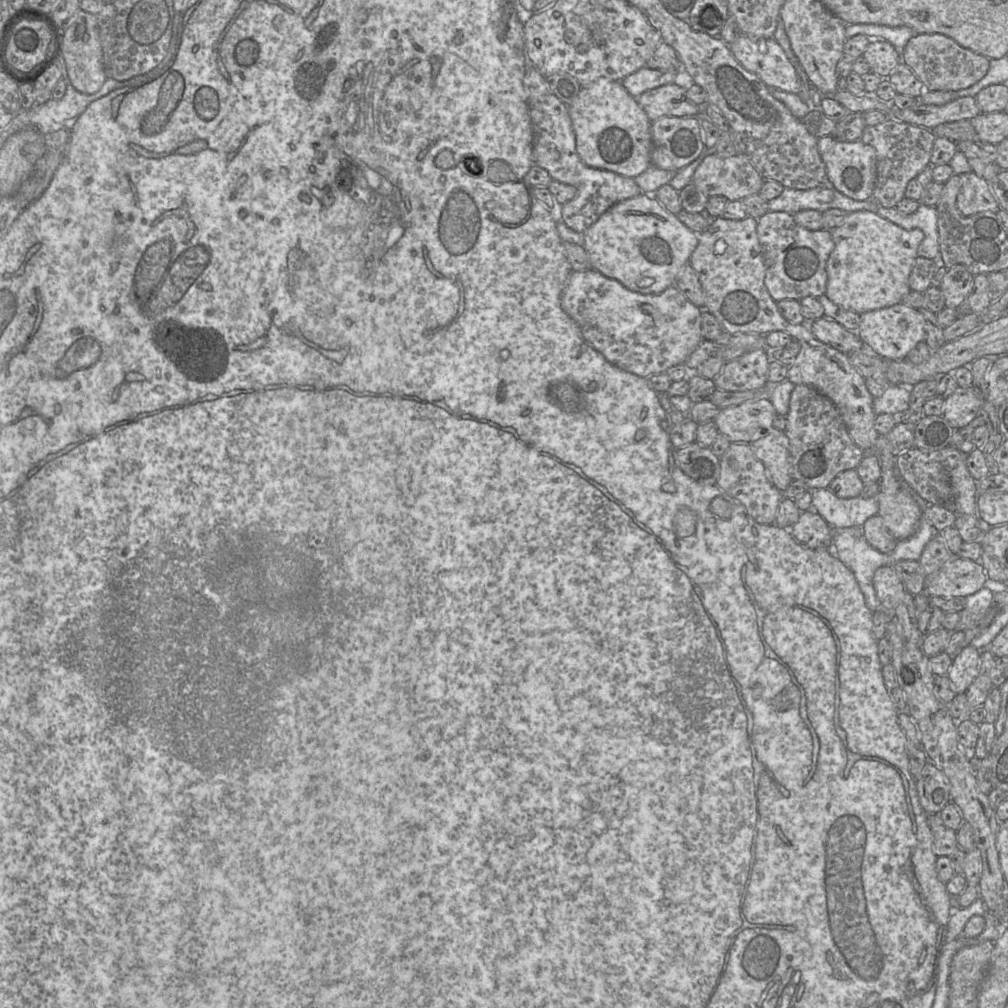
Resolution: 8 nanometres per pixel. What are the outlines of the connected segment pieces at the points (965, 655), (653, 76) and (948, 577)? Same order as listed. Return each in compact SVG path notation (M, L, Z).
M968 645L953 659L947 677L951 682L951 690L956 693L965 693L976 678L980 667L979 650Z
M642 67L626 76L621 83L632 97L638 97L648 90L666 84L675 83L684 87L685 78L688 79L684 72L668 72Z
M954 555L939 570L925 576L924 592L928 596L966 597L984 587L987 579L980 563Z

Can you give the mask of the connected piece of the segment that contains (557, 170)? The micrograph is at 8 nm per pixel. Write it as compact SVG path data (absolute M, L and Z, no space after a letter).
M528 65L523 83L532 126L532 163L545 169L553 180L577 189L577 195L559 208L559 220L572 230L584 233L613 205L642 193L632 177L589 167L582 162L576 151L575 133L568 107L553 94L546 77L532 65Z

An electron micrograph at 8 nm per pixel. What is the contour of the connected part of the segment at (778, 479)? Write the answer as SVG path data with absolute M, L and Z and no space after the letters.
M771 427L765 437L748 444L763 463L769 481L781 492L786 490L793 480L793 473L784 431Z

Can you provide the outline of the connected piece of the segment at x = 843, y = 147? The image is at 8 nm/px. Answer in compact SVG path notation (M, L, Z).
M824 136L818 138L818 149L826 165L828 179L839 192L857 201L874 198L877 154L871 145L863 143L860 139L843 142L832 136Z

